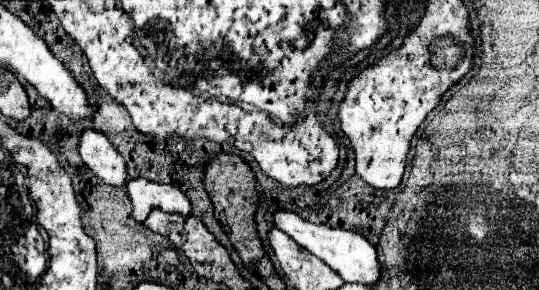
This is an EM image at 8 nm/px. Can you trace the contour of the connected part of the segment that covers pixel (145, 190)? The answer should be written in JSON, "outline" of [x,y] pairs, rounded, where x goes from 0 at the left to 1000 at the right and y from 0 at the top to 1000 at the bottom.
{"outline":[[[252,614],[252,621],[241,621],[234,648],[249,710],[245,752],[252,766],[267,766],[282,731],[282,717],[293,717],[315,738],[334,738],[334,745],[345,745],[356,724],[353,690],[330,641],[289,634],[267,614]]]}

